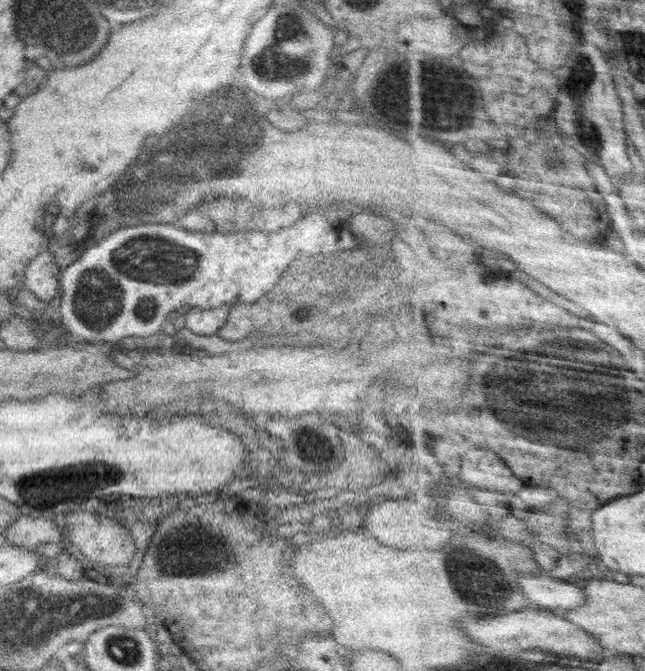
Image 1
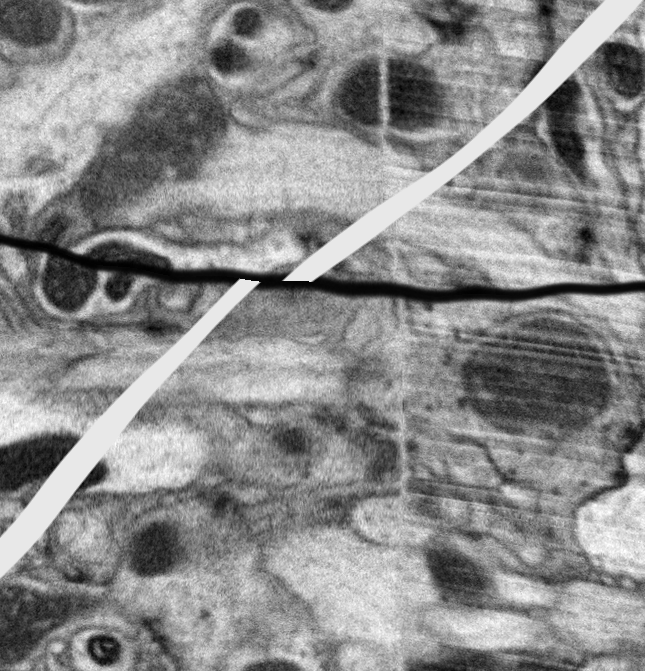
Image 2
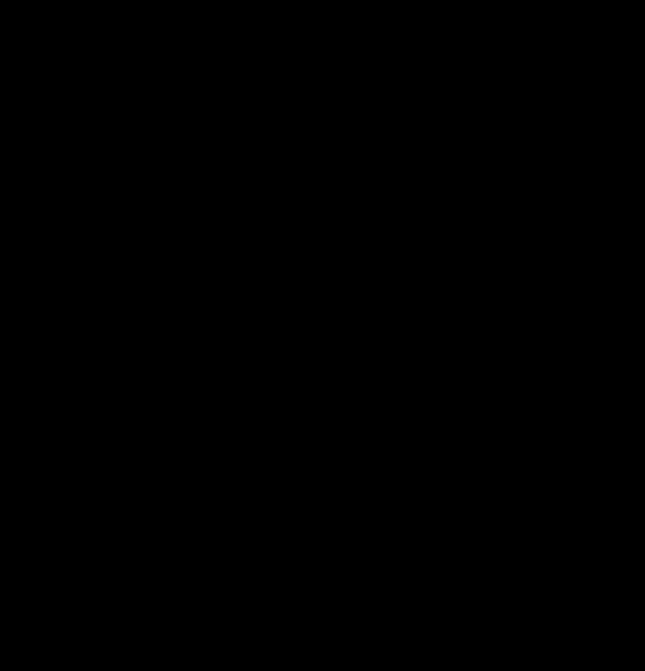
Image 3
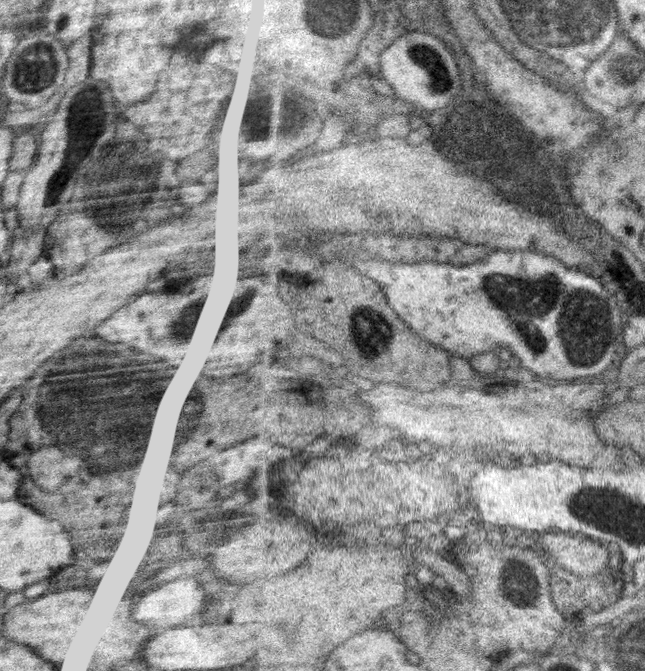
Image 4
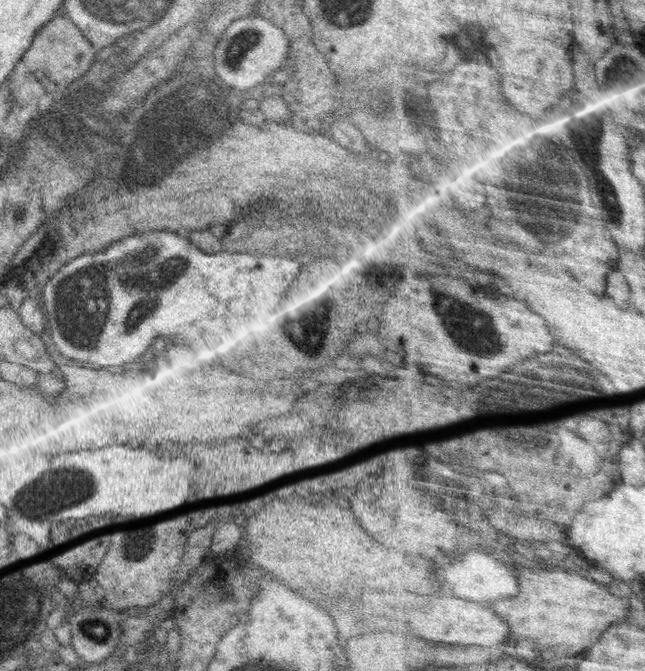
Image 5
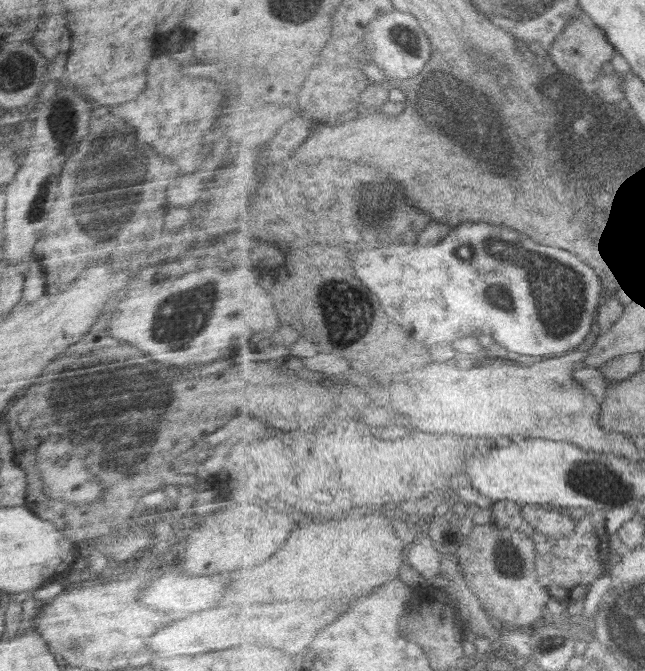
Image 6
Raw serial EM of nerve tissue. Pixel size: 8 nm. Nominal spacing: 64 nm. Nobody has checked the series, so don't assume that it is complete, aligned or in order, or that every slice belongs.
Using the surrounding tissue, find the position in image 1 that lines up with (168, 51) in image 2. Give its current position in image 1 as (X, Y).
(204, 58)

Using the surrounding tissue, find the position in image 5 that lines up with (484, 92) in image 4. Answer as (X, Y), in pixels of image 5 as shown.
(192, 72)

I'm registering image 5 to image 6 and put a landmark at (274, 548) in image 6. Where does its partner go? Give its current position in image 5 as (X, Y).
(370, 531)

